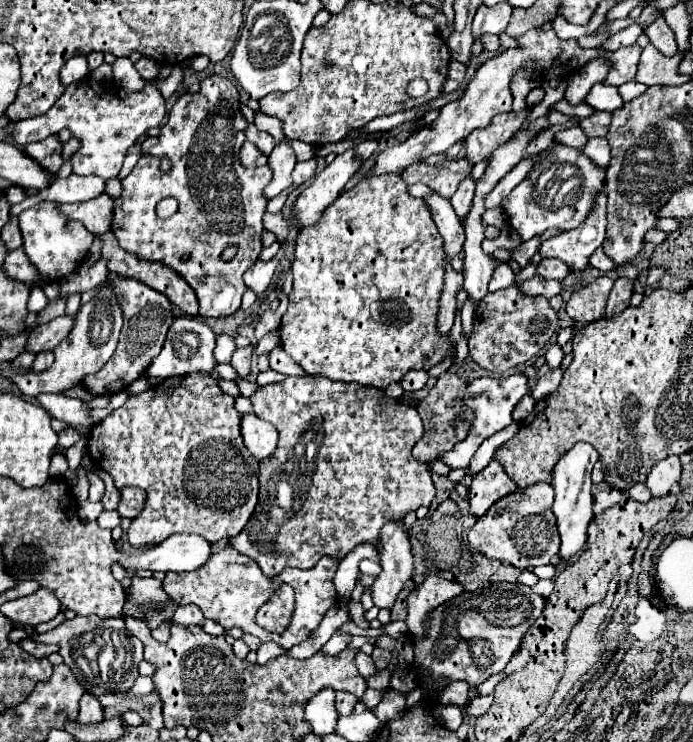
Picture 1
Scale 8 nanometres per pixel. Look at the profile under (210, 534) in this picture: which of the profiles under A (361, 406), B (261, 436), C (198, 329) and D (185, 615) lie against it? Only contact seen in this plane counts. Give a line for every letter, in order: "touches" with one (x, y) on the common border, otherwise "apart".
A: touches (256, 503)
B: touches (244, 441)
C: touches (186, 374)
D: apart

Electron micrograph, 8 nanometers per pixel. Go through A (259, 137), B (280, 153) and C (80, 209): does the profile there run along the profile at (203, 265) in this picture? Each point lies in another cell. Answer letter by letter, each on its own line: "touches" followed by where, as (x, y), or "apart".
A: touches (245, 131)
B: touches (268, 182)
C: touches (112, 215)

